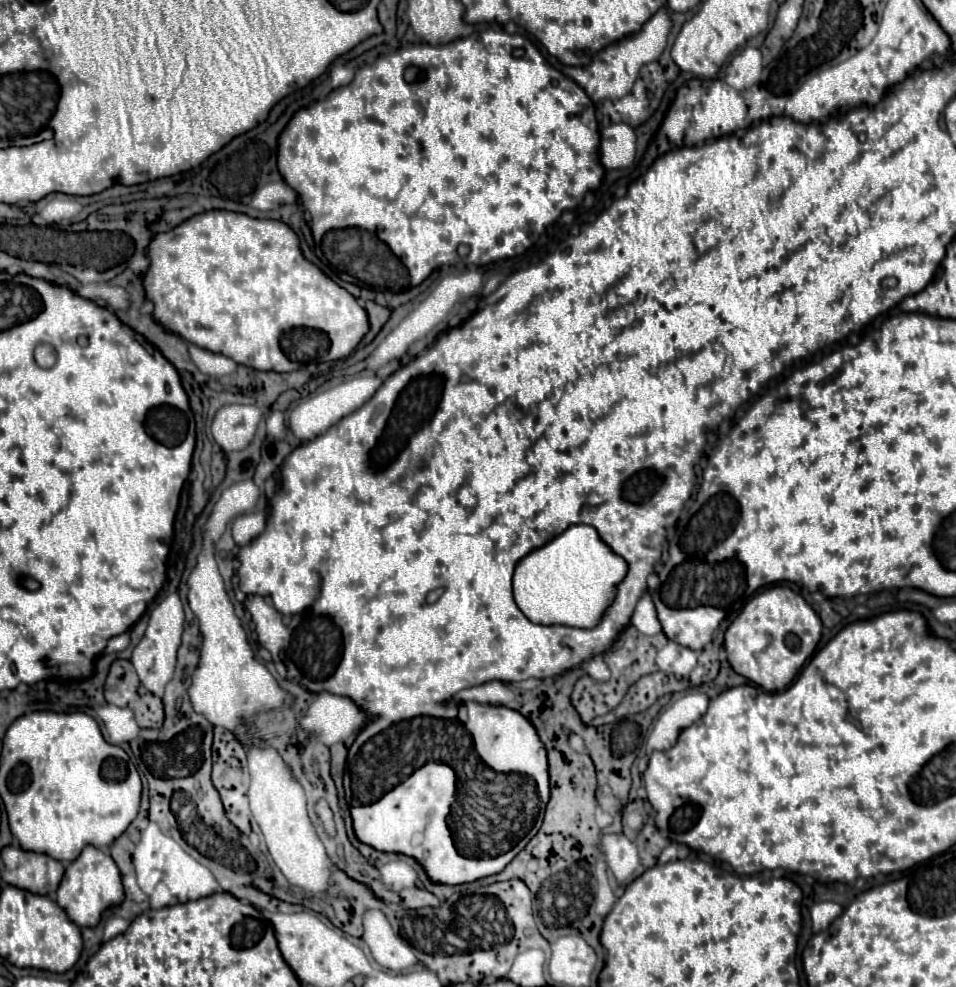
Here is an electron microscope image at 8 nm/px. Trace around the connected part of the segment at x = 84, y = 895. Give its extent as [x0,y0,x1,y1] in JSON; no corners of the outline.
[58,846,124,926]

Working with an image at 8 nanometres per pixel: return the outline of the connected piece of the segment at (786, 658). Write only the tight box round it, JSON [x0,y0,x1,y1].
[726,586,822,692]

